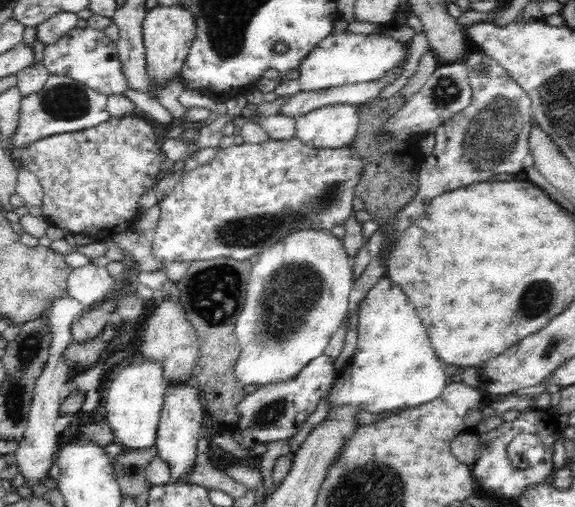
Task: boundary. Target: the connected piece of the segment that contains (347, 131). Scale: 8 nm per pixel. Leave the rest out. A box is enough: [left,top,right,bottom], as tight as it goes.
[295,105,358,149]

